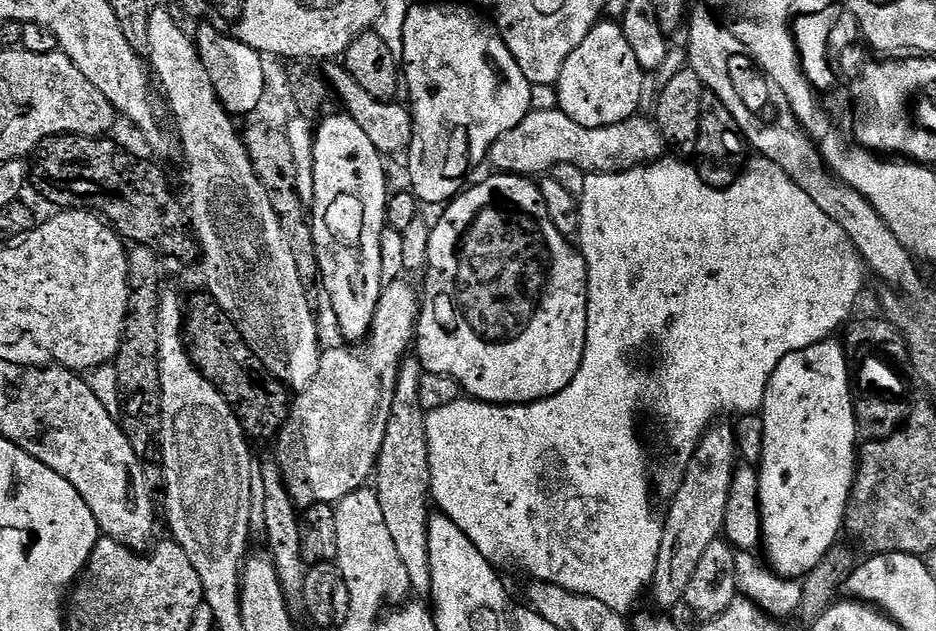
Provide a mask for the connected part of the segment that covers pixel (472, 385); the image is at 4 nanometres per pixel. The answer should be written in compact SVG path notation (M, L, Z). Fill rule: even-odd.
M492 174L492 177L490 177L489 180L484 180L481 182L481 184L474 185L473 188L465 187L463 191L453 196L452 199L448 201L443 211L439 213L438 219L432 225L432 233L430 234L429 238L426 265L426 275L428 274L429 280L428 285L426 285L424 288L424 302L422 301L422 303L419 305L419 319L415 326L414 349L416 348L417 353L415 353L415 355L418 357L421 369L423 369L425 373L433 376L451 377L452 380L457 382L461 389L463 389L463 391L467 393L469 397L471 397L471 399L477 400L482 404L498 404L501 406L507 406L510 404L533 404L535 400L544 400L547 396L557 396L559 392L566 390L566 386L571 380L581 375L582 365L585 363L584 343L586 342L586 326L588 325L588 308L580 308L580 310L572 310L572 308L546 308L546 304L548 304L548 292L550 292L550 288L552 288L551 278L554 278L554 274L550 271L550 263L548 264L548 252L546 249L544 249L543 242L540 241L530 229L528 229L527 222L524 221L518 213L516 213L515 202L508 200L508 195L511 194L512 187L514 187L515 184L518 184L517 177L515 176L509 176L507 174ZM511 344L512 360L510 357L504 356L504 348L510 347Z

